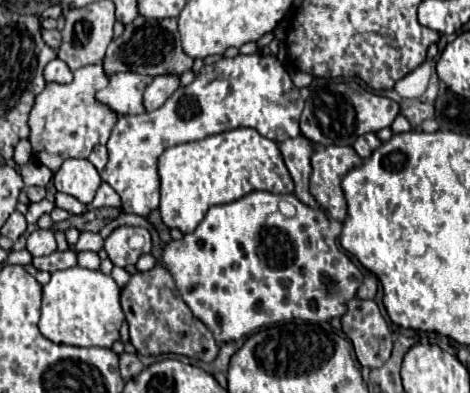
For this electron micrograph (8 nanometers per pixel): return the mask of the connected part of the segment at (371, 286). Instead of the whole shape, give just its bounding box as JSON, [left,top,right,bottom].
[357,276,377,298]

